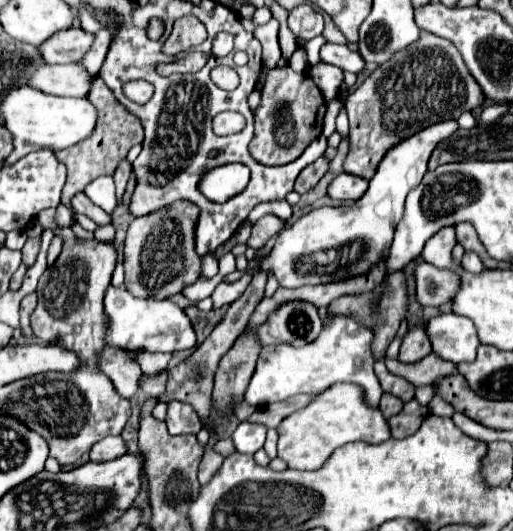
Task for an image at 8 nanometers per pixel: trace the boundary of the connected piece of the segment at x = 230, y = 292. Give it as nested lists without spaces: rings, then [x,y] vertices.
[[[244,274],[240,280],[228,284],[228,282],[220,282],[216,286],[216,290],[212,292],[212,300],[214,300],[214,308],[220,308],[224,304],[234,302],[238,296],[242,296],[242,292],[246,290],[246,286],[250,284],[250,274]]]

